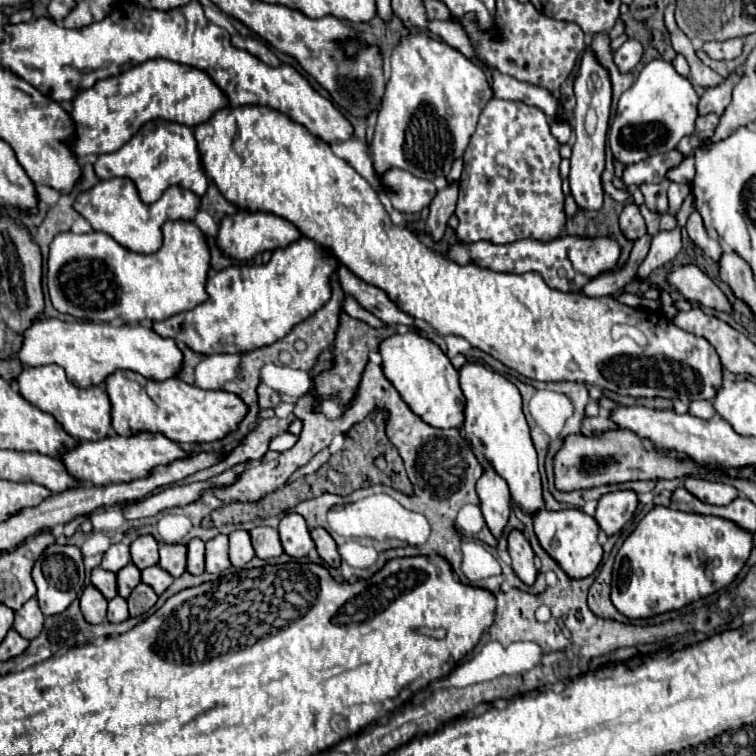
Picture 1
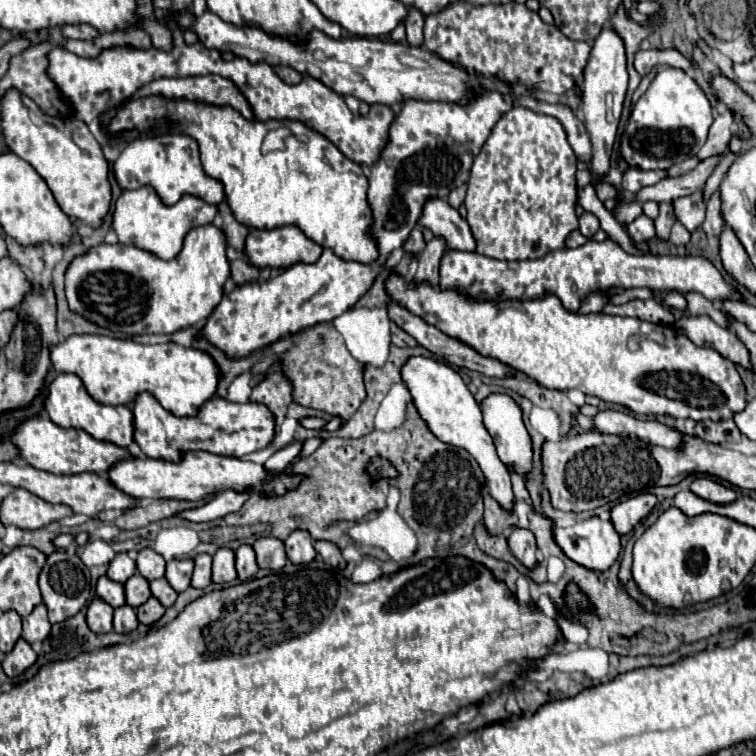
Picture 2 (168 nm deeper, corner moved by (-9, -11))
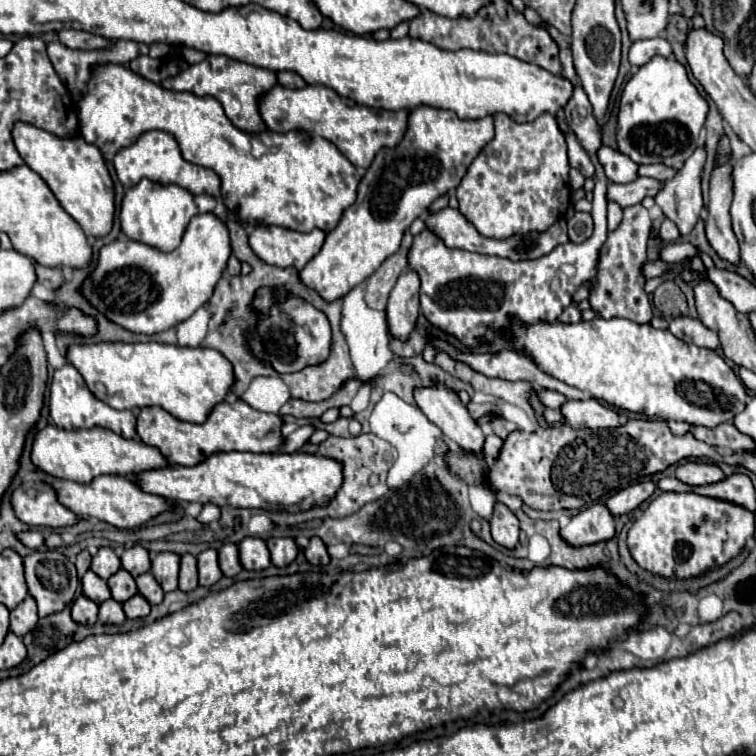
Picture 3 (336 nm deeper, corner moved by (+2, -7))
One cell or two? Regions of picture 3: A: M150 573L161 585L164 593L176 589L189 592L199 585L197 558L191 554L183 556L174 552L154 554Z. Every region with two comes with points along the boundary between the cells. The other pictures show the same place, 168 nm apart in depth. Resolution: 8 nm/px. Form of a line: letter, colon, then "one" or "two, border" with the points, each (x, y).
A: two, border (180, 556), (177, 577), (178, 588)

